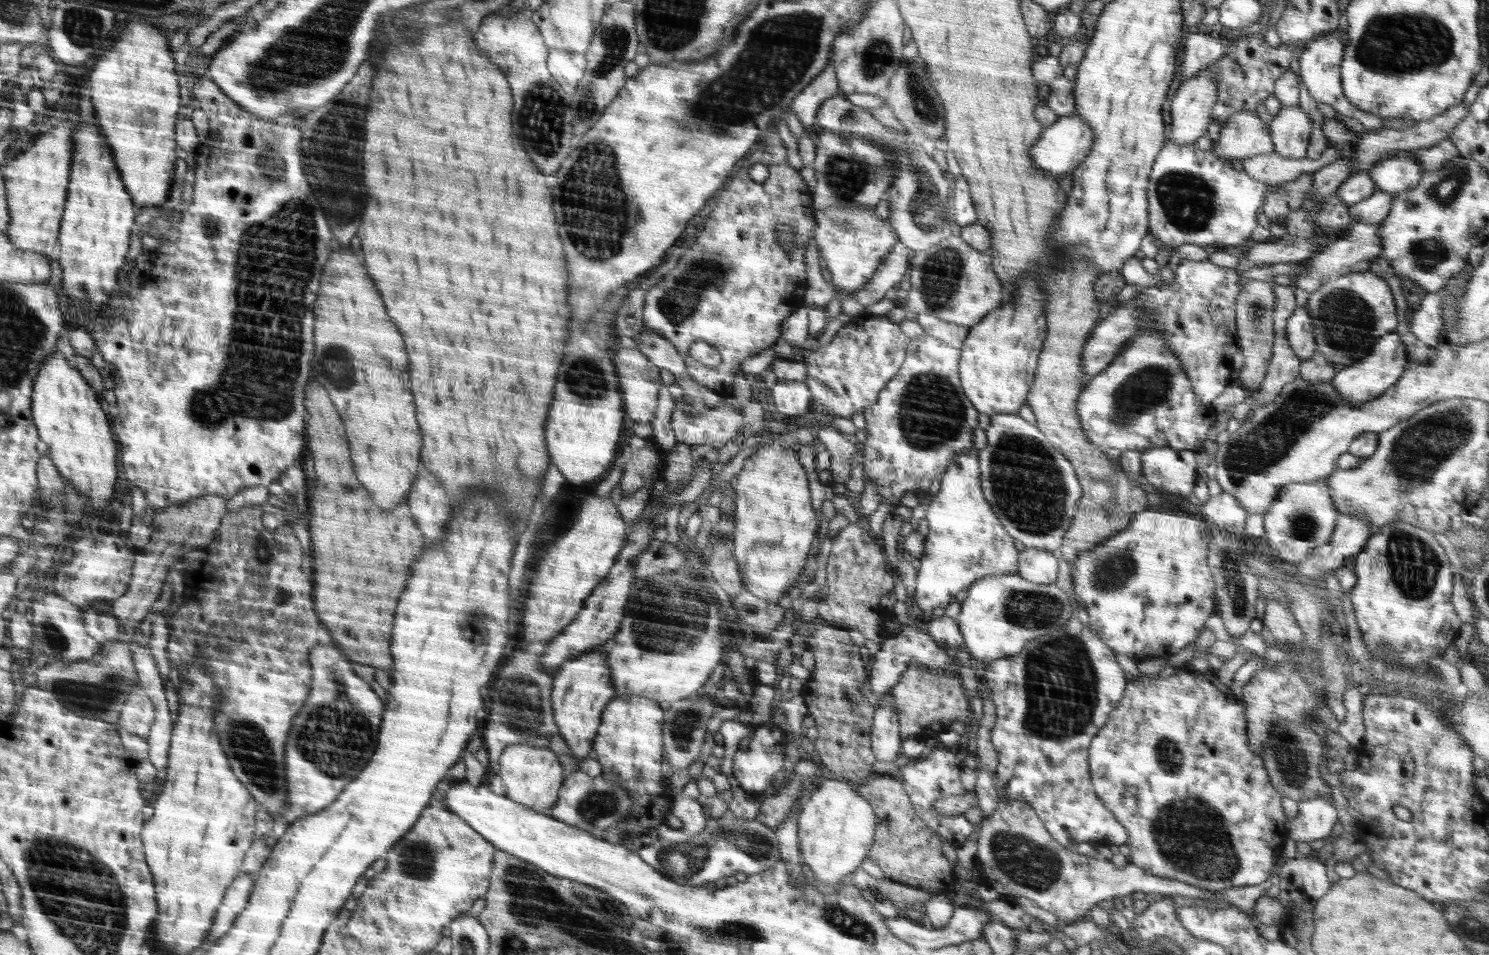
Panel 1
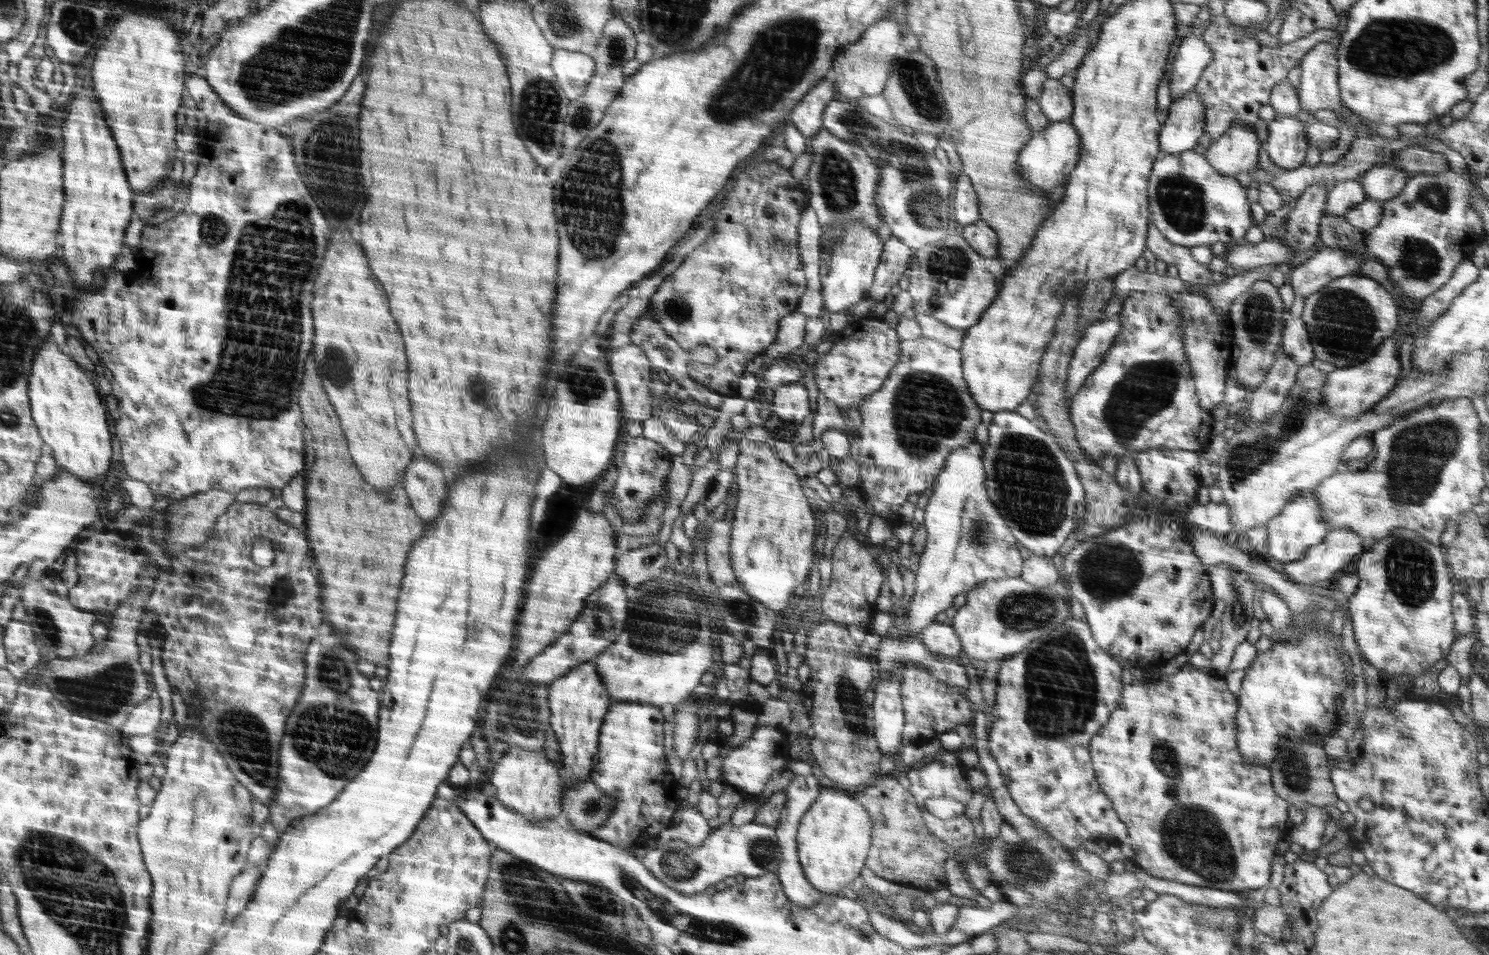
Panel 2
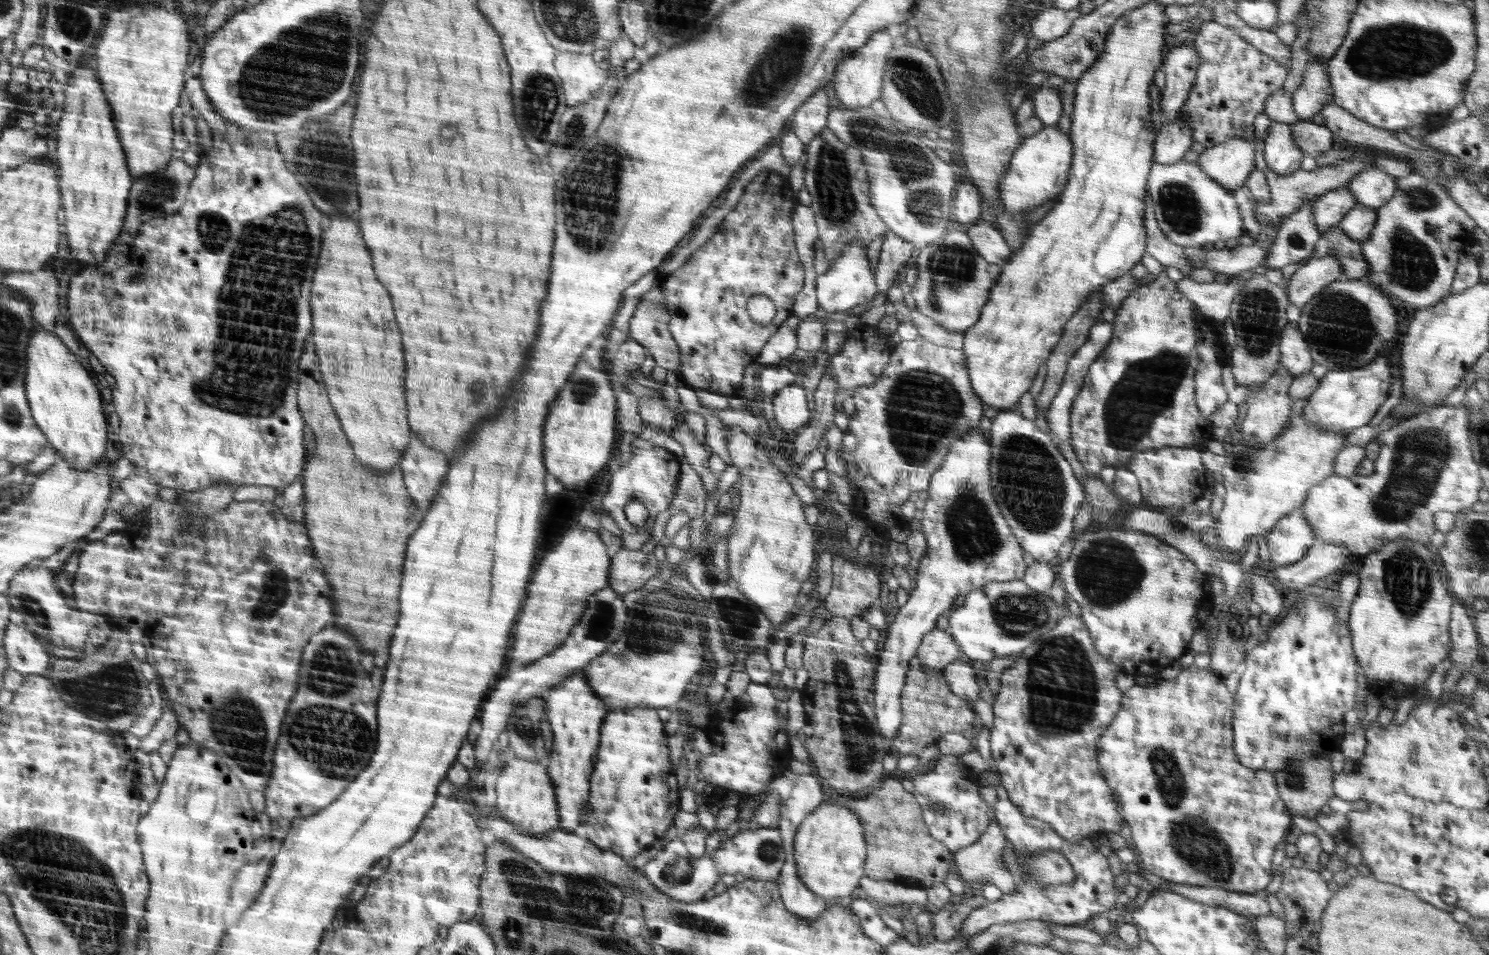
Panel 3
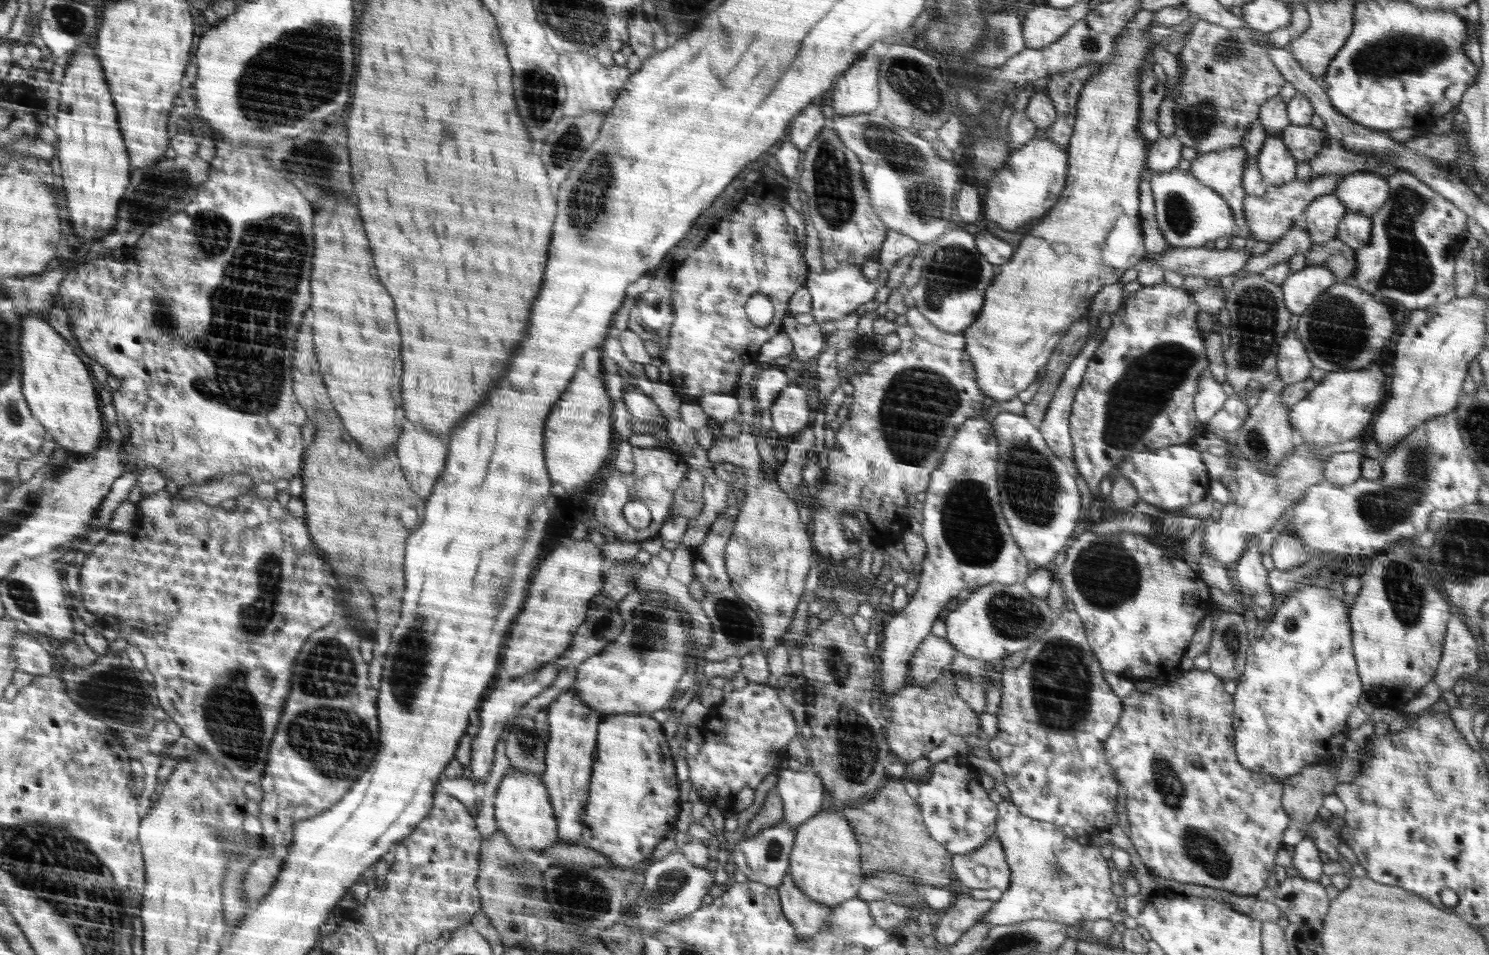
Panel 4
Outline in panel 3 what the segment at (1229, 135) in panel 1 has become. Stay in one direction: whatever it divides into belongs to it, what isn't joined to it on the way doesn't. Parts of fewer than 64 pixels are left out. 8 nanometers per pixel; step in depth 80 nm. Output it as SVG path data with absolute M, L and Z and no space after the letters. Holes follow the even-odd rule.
M1239 136L1220 142L1199 154L1198 166L1235 195L1256 167L1255 143Z

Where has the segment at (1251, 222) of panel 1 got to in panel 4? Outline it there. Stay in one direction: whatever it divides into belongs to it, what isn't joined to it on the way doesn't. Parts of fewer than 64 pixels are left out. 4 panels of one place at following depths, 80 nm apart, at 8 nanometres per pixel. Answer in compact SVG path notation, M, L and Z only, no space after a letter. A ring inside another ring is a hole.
M1173 168L1170 172L1155 172L1150 179L1151 191L1155 200L1155 219L1164 240L1172 247L1204 247L1208 240L1231 237L1241 233L1235 224L1229 204L1209 186L1202 184L1191 170Z

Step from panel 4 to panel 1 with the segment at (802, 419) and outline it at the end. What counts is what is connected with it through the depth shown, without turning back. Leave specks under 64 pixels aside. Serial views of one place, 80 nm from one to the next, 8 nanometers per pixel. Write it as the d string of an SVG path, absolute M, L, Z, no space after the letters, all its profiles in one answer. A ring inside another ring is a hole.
M778 381L770 390L777 411L787 417L806 414L810 404L808 388L809 386L799 381Z

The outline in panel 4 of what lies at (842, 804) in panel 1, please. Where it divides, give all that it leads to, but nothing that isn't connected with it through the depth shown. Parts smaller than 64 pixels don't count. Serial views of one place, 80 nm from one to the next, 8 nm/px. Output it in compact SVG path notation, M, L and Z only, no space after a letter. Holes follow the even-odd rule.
M822 809L797 828L789 868L795 885L820 904L833 908L857 896L864 881L862 852L854 828L841 809Z

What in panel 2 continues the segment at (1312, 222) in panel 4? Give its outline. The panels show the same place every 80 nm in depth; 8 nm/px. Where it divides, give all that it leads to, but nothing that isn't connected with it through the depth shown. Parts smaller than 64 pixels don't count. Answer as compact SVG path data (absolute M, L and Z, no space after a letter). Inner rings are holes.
M1360 177L1356 180L1339 182L1336 186L1331 187L1327 192L1327 201L1323 210L1323 215L1345 215L1357 204L1364 202L1366 199L1365 192L1359 180Z

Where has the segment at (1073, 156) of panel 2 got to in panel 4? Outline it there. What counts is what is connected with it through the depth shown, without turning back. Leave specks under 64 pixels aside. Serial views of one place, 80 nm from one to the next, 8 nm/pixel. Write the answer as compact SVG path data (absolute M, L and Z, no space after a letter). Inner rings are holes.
M1034 136L1022 148L1012 151L1005 165L991 178L987 193L982 198L985 218L1012 233L1029 222L1039 221L1061 197L1066 184L1067 168L1067 150L1062 150L1049 138Z

